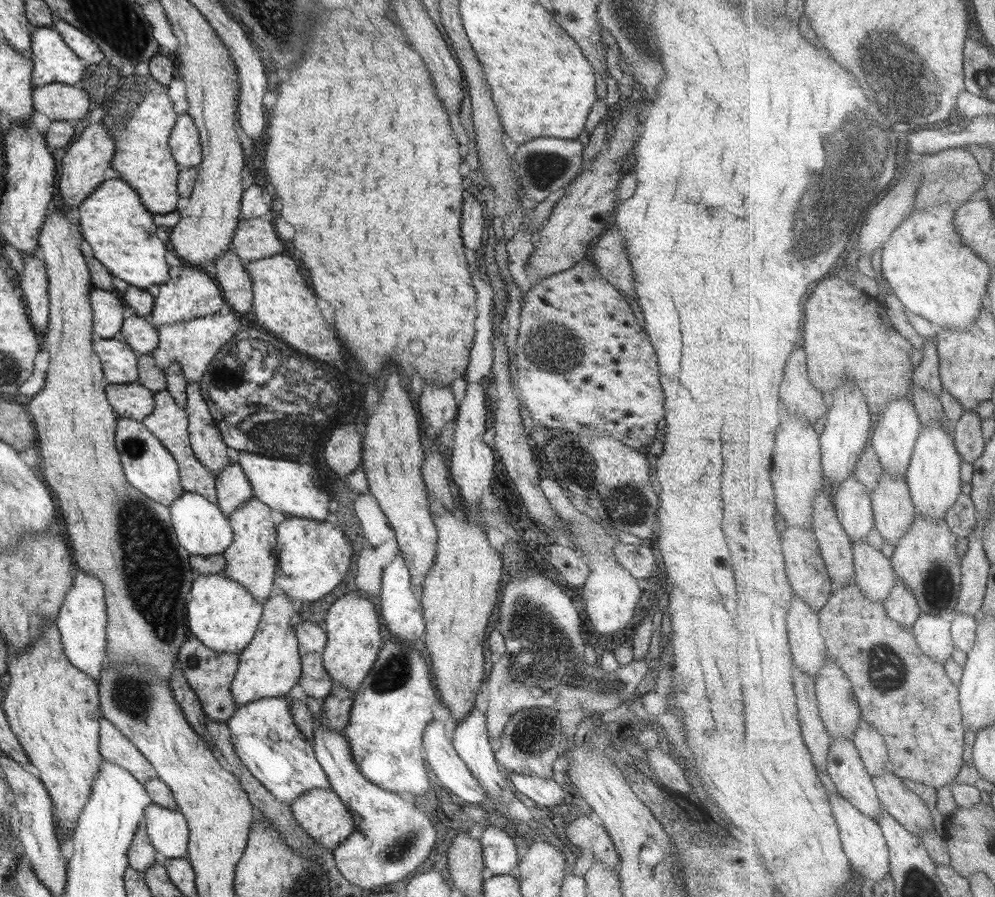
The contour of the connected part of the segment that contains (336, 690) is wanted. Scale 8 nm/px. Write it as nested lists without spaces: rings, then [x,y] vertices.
[[[334,685],[331,694],[322,700],[323,716],[319,719],[319,722],[335,732],[342,733],[348,727],[350,721],[354,694],[355,692],[351,692],[350,689]]]

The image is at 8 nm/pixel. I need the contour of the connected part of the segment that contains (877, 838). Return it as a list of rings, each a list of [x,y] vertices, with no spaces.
[[[832,793],[832,804],[834,812],[837,813],[837,819],[841,826],[842,841],[845,844],[845,851],[853,862],[854,870],[860,875],[870,877],[874,880],[882,880],[892,875],[893,864],[891,863],[891,850],[889,841],[885,836],[885,830],[879,824],[878,819],[866,815],[858,805],[854,805],[850,799],[844,795]]]

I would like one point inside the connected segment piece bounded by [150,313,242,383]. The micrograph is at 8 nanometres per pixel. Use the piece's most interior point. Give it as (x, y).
(194, 343)

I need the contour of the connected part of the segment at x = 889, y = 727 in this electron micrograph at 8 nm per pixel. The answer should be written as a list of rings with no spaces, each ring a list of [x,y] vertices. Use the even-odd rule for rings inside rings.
[[[858,582],[835,590],[832,599],[820,613],[822,630],[826,632],[830,644],[830,654],[846,668],[846,672],[850,672],[854,688],[858,688],[858,698],[862,700],[866,720],[878,724],[878,730],[888,738],[892,760],[896,766],[902,766],[894,772],[898,772],[903,779],[924,782],[937,789],[954,784],[966,766],[967,732],[960,700],[962,692],[950,678],[946,666],[926,656],[916,634],[892,620],[886,603],[870,599]]]

